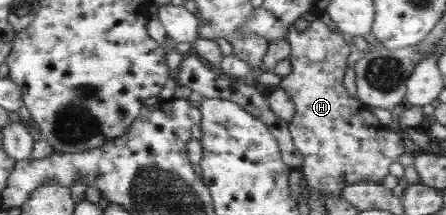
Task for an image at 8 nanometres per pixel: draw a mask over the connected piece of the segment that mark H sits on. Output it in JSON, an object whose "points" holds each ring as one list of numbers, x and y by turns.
{"points":[[318,17,308,21,302,31,298,31,294,24,290,25,285,41,289,44,287,59,292,70,289,75,281,77,278,86,288,95,295,108,293,120,287,123,287,129,293,146,302,155,303,163,299,171,302,173,303,186,342,198,341,188,352,183,372,181,380,185,380,180,388,174,388,165,396,162,396,158,408,150,408,144,394,126,380,125,368,107,350,97,342,86,346,58,352,46,342,39,342,34,332,32]]}

